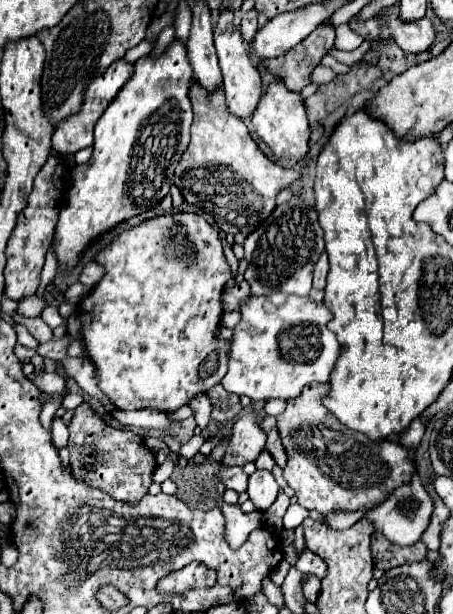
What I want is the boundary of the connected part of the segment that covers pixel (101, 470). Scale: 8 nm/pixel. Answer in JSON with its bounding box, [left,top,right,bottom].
[70,402,154,502]

